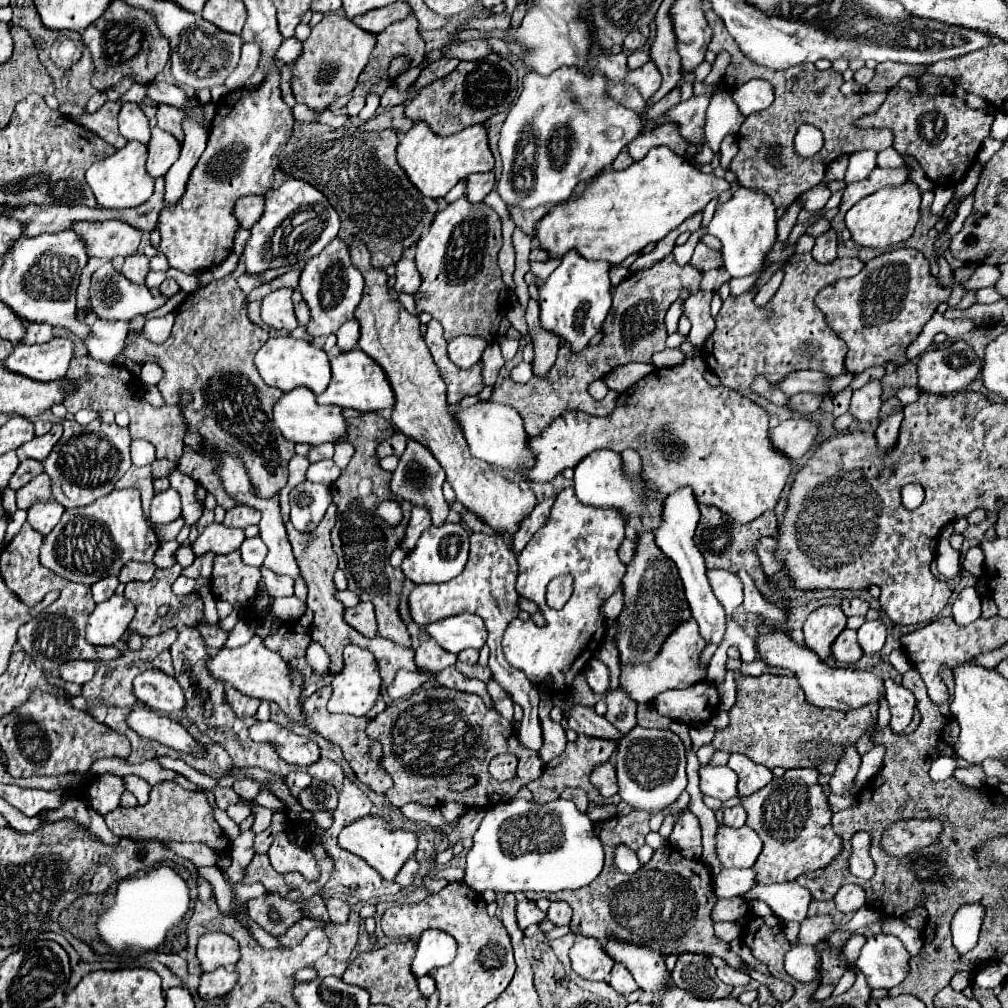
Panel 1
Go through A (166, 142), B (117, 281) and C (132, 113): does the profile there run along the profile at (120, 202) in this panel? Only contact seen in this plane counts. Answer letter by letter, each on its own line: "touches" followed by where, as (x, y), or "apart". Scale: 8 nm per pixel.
A: touches (145, 164)
B: apart
C: touches (137, 140)

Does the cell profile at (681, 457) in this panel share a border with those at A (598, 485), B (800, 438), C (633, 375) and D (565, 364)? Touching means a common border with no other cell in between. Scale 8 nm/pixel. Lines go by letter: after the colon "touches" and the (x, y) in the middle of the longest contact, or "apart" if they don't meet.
A: touches (595, 450)
B: touches (778, 448)
C: touches (638, 380)
D: touches (565, 412)

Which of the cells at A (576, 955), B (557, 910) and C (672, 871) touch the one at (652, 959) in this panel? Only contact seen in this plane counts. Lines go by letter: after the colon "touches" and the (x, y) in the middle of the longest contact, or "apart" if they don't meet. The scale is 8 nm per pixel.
A: touches (607, 952)
B: apart
C: touches (635, 944)

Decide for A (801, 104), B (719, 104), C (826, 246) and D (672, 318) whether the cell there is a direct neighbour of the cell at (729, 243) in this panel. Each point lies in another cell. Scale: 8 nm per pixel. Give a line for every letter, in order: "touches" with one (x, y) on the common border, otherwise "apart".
A: touches (762, 192)
B: apart
C: apart
D: apart

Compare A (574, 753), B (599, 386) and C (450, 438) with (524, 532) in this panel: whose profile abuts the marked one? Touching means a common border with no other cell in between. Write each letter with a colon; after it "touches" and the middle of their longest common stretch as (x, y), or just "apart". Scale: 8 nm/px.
A: apart
B: apart
C: touches (522, 521)

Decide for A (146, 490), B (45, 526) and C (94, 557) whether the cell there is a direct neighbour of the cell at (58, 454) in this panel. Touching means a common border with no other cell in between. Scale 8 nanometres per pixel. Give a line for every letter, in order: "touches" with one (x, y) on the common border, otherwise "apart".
A: touches (122, 476)
B: touches (59, 503)
C: touches (92, 501)

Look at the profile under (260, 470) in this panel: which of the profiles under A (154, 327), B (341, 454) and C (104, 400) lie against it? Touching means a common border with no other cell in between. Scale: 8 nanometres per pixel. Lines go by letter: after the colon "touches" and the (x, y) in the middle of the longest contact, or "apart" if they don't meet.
A: touches (166, 339)
B: apart
C: touches (179, 415)

